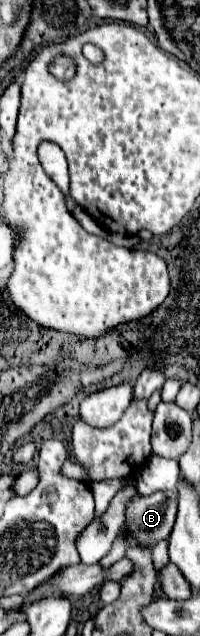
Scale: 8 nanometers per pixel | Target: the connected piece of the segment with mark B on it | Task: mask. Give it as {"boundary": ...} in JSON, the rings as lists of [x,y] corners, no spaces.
{"boundary":[[[156,491],[150,497],[134,495],[126,505],[126,527],[134,543],[152,547],[160,539],[168,539],[176,519],[176,493]]]}

